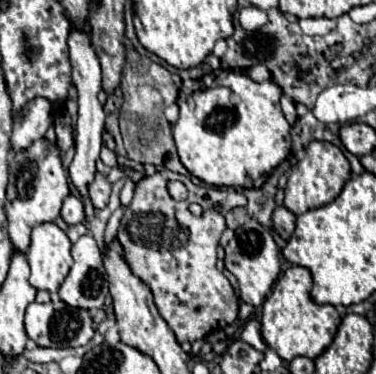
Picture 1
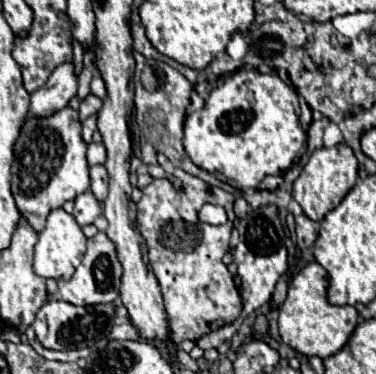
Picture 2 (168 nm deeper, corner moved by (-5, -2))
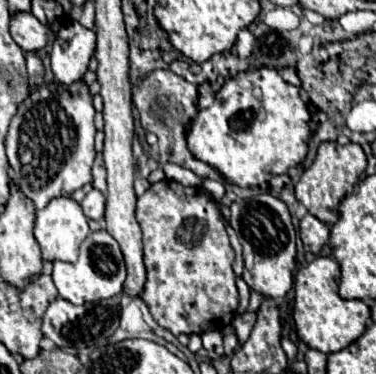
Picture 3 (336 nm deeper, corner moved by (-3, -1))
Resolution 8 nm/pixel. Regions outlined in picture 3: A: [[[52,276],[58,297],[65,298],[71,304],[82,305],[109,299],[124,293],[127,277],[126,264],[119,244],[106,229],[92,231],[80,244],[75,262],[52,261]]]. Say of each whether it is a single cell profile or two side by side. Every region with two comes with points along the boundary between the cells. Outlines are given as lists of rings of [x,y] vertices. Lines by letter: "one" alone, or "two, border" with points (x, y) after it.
A: one

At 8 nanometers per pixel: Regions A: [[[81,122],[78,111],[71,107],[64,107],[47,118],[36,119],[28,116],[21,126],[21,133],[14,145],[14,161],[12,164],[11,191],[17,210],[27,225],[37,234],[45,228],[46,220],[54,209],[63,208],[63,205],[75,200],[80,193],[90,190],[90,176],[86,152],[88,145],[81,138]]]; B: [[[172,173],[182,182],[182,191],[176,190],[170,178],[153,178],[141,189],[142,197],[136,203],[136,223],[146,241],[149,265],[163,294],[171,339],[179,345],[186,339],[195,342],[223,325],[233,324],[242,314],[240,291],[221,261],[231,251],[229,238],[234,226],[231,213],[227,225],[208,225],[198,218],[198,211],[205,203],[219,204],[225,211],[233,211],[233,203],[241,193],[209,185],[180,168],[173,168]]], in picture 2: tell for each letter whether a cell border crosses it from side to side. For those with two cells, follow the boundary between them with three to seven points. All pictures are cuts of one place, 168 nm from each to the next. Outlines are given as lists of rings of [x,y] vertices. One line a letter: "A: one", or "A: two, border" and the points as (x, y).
A: one
B: one

